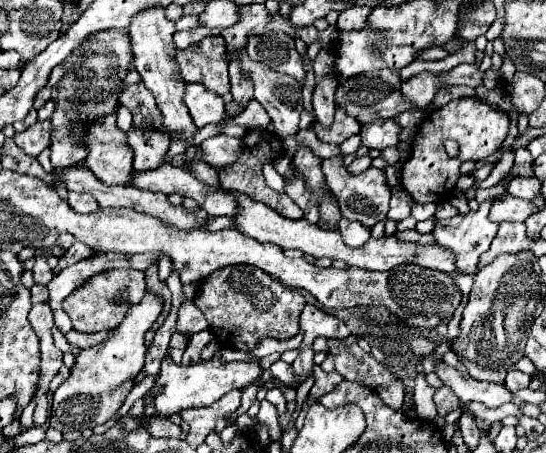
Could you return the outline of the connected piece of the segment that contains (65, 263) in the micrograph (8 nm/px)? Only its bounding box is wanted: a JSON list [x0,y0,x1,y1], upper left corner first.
[52,241,93,276]

